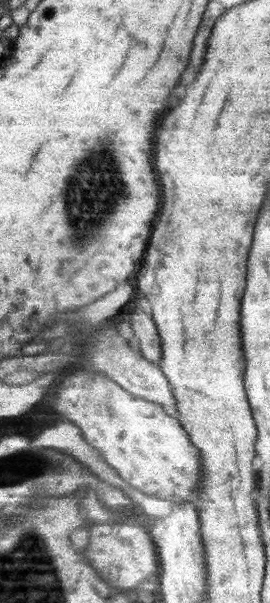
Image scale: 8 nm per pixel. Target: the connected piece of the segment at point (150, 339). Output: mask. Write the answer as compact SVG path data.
M136 304L129 317L134 335L140 341L142 354L153 363L161 363L164 354L162 337L153 313L147 313Z

